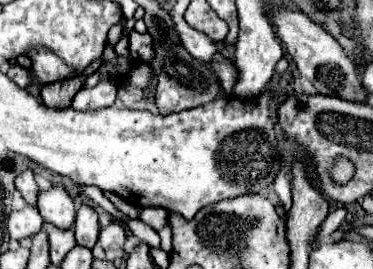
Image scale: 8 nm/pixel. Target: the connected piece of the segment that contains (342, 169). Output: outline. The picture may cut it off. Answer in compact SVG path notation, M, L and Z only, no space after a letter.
M337 160L335 168L331 170L331 176L335 178L337 184L347 184L347 180L351 180L351 172L355 168L351 168L351 164L347 164L347 160Z

